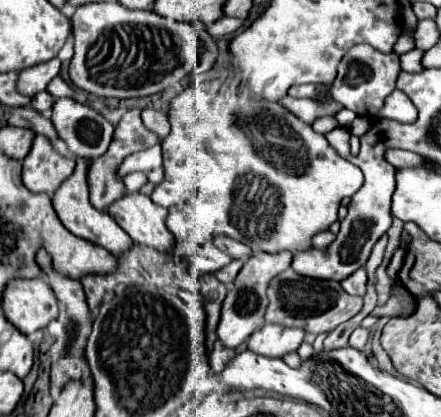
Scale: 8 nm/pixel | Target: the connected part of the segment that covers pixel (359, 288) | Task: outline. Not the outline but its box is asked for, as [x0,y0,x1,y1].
[340,268,366,296]

